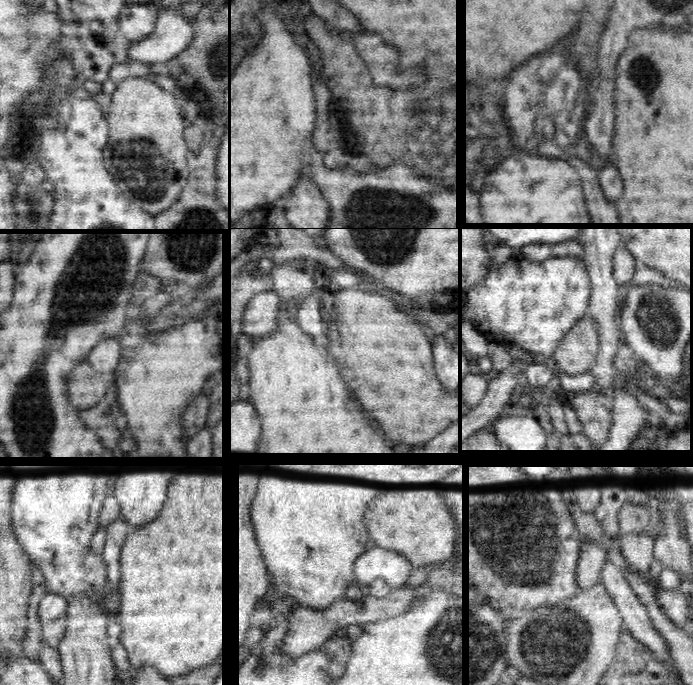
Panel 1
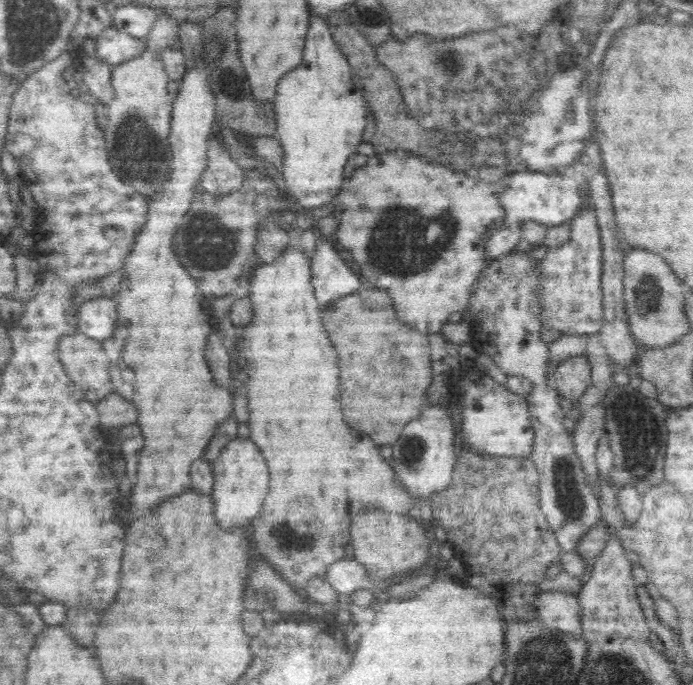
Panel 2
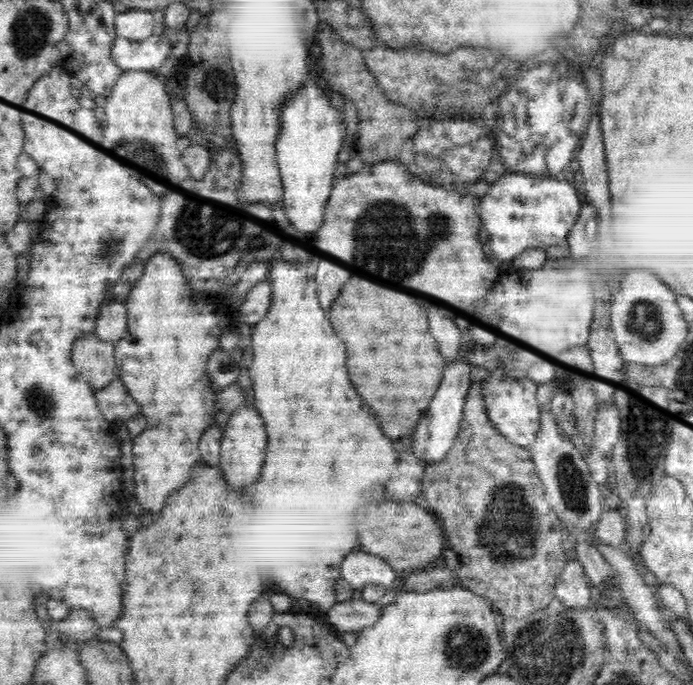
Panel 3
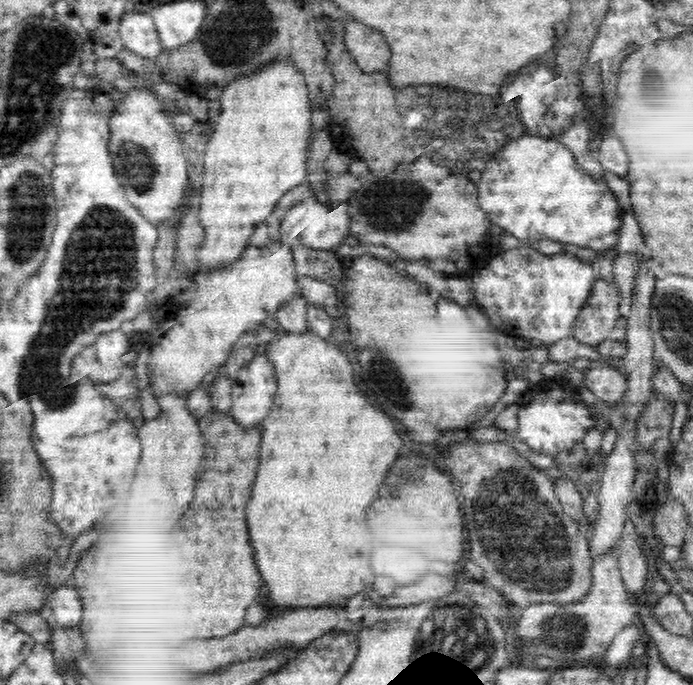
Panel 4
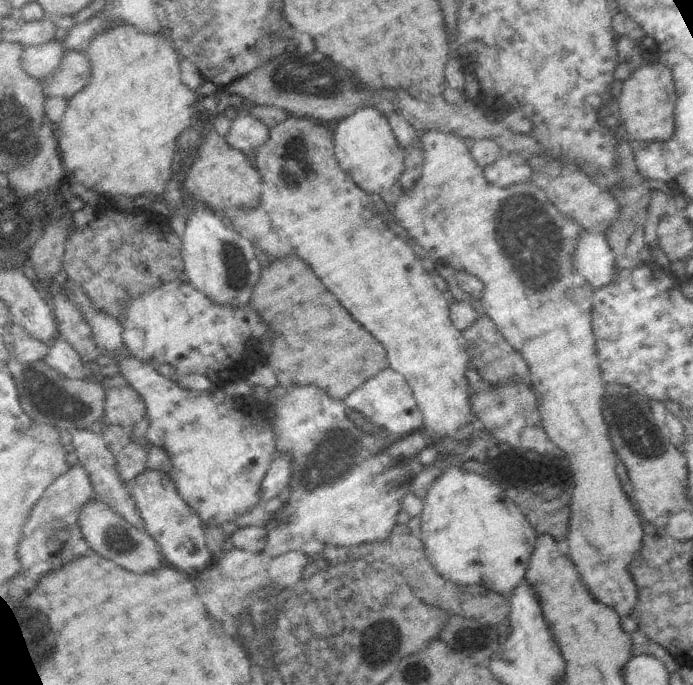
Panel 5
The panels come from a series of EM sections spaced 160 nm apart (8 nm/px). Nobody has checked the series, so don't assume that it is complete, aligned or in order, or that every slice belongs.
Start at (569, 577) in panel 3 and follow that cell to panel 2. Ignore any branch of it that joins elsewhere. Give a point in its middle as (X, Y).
(560, 611)

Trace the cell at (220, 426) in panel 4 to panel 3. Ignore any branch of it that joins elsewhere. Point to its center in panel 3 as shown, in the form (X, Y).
(191, 577)

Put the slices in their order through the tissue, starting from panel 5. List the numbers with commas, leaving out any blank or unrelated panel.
5, 2, 3, 1, 4

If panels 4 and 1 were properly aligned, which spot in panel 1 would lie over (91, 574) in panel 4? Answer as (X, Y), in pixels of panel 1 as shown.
(73, 577)

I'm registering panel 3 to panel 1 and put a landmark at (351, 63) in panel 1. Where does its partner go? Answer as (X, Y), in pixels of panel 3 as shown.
(353, 68)

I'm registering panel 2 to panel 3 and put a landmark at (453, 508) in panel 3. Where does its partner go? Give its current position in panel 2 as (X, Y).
(451, 512)

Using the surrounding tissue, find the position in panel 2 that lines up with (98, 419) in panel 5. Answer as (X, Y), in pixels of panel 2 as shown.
(601, 393)

